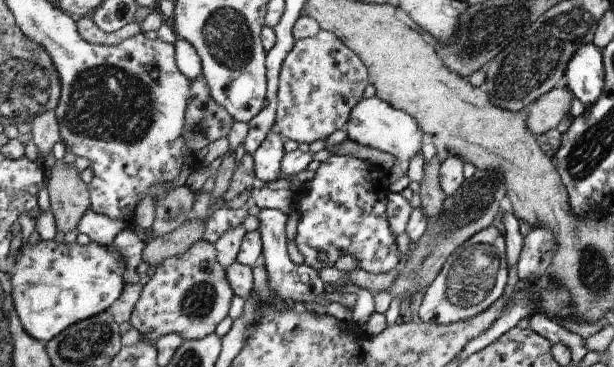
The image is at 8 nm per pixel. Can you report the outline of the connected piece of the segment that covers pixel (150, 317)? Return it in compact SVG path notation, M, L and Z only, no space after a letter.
M202 239L185 255L166 259L156 266L156 272L144 286L129 322L137 329L141 339L153 344L157 344L168 335L181 336L185 341L199 341L213 335L215 328L229 316L231 302L235 296L236 293L228 280L226 269L219 263L216 247Z

